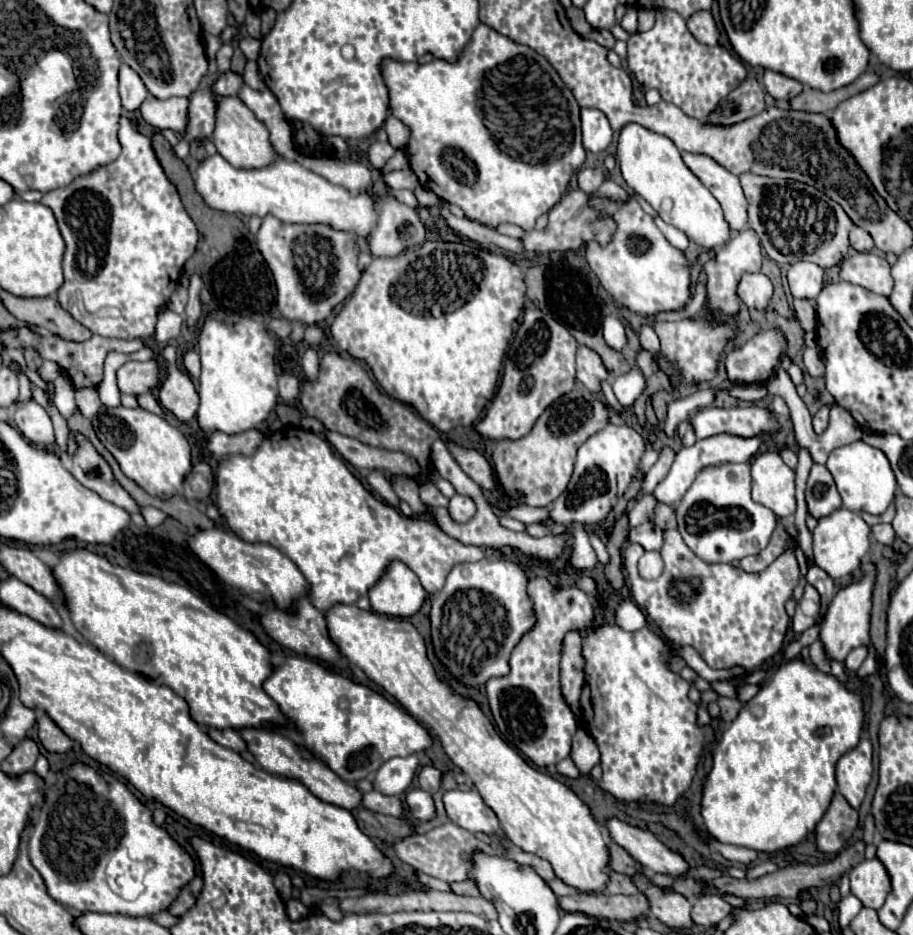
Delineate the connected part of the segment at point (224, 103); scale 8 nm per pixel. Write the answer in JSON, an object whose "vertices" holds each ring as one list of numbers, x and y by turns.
{"vertices":[[215,95,217,113,215,113,215,129,213,129,213,141,217,151,231,161,231,165,267,165,267,161,275,161,277,153,271,149,269,133,261,121,255,119,255,115,237,99,237,97,221,97]]}

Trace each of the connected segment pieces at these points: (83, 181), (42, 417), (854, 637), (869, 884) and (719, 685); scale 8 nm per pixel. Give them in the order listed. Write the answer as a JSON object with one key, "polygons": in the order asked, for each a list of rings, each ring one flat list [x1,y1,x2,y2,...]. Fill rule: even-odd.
{"polygons":[[[125,115,119,117,119,143,121,153,115,161,97,167,95,171,73,179,69,185,47,191,41,199,57,219,59,231,65,241,63,255,63,285,57,291,57,301,63,303,77,321,81,321,95,335,135,339,149,337,155,333,157,311,165,305,179,283,185,261,195,253,197,229,187,215,175,185,167,181,147,137,141,135]],[[35,401,15,405,13,421,15,421,17,429,19,429,33,445,37,445,37,447,47,447,47,445,53,445,53,443,55,443,53,423,51,423,49,415,45,413,45,409,43,409,41,405,37,405]],[[865,559,861,563,859,571,853,575,853,579,835,593,835,597,833,597,833,601,829,605,829,611,825,615,825,621,821,625,821,641,825,645,825,651,827,651,829,659,845,661,847,653,853,647,867,645,868,656,858,670,859,678,870,675,876,669,875,649,873,649,870,641,871,593,873,593,873,585,875,585,875,575,877,575,875,561]],[[879,859,859,863,855,869,851,869,849,881,851,881,851,895,863,899,861,901,863,905,881,905,883,897,877,897,877,895,883,895,883,889,887,895,887,889,889,889,889,877,883,865,879,865],[875,873,879,875,877,879,879,887,875,887,875,877,873,877]],[[713,681,711,689,723,697,735,697,735,683,733,681]]]}

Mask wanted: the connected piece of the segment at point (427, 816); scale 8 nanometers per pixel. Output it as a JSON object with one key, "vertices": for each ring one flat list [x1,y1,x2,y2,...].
{"vertices":[[423,789,407,791,405,807,407,807,407,813,419,823,427,823,427,821,435,819,435,801,433,801,431,793,427,793]]}

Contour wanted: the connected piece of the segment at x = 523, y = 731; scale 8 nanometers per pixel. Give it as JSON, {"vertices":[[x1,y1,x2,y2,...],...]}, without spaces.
{"vertices":[[547,577,529,579,527,595,533,601,537,621,513,647,509,673,487,681,487,697,503,739,525,753,535,765,549,767,571,755,571,739,579,727,577,717,561,693,559,661,563,637,569,631,587,633,595,625,595,607,589,595,575,583,553,585]]}

